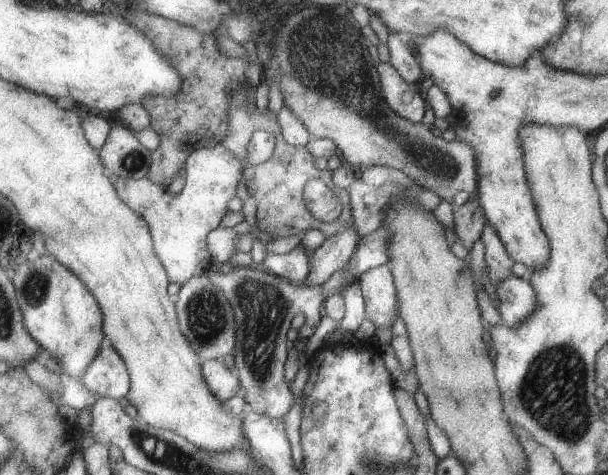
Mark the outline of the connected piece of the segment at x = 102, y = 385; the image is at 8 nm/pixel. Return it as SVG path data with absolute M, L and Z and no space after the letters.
M107 335L103 341L100 355L86 372L84 380L99 400L122 400L131 392L132 380L128 364L110 336Z

